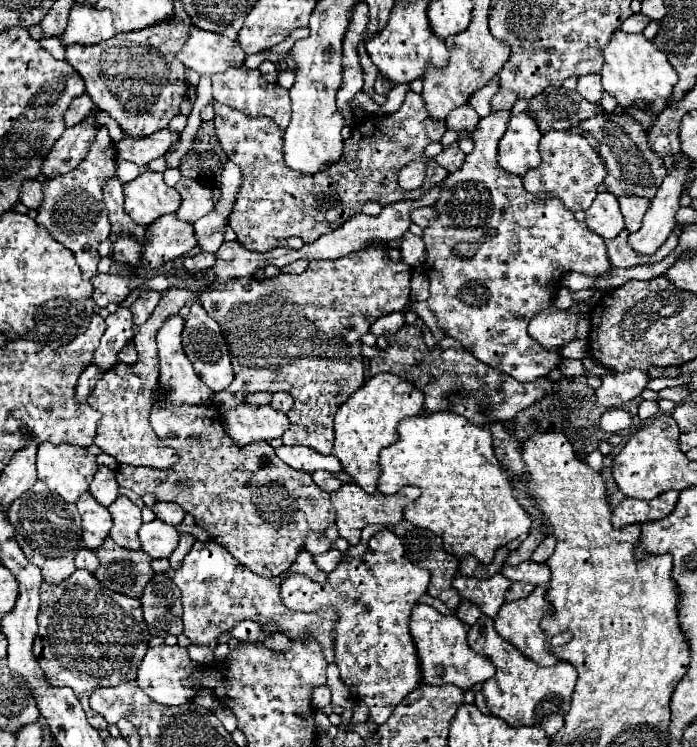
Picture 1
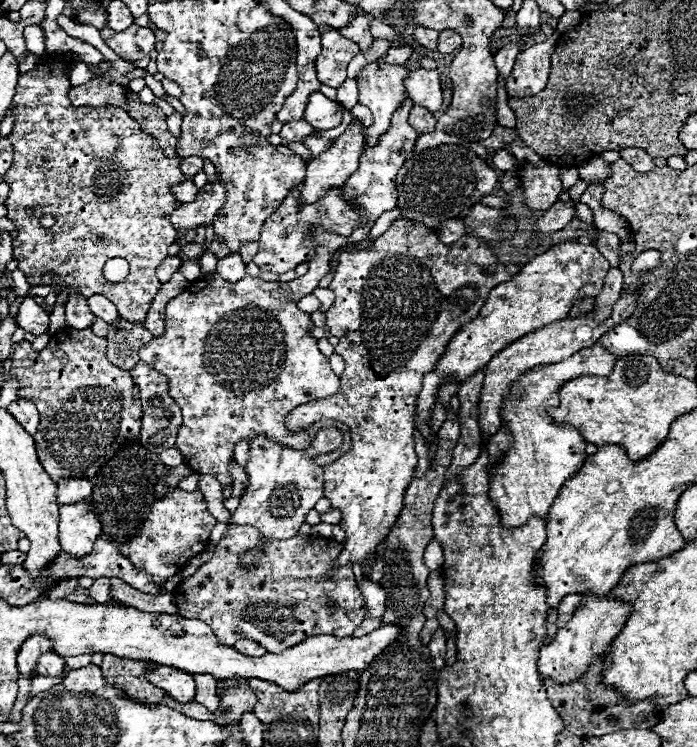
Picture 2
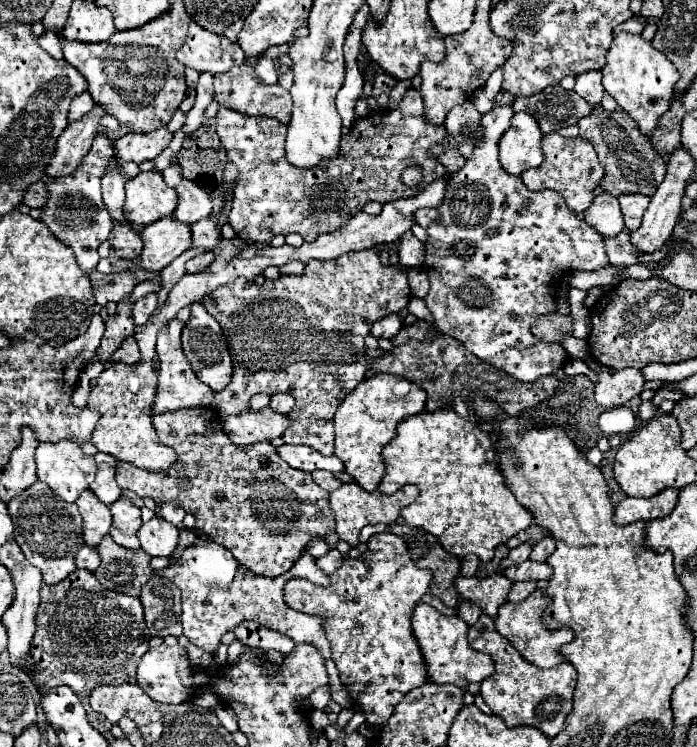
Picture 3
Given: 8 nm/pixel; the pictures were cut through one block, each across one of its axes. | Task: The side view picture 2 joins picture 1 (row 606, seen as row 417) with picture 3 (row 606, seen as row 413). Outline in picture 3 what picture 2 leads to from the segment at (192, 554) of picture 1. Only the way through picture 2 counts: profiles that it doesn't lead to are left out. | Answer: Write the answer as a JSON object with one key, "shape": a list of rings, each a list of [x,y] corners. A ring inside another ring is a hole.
{"shape":[[[196,540],[190,548],[184,548],[182,550],[182,556],[174,562],[170,562],[168,568],[162,568],[158,570],[162,576],[166,576],[170,582],[174,582],[180,592],[182,592],[182,626],[184,626],[184,636],[198,648],[210,652],[212,656],[216,654],[218,646],[220,646],[220,640],[226,632],[232,632],[236,630],[242,622],[258,622],[270,630],[276,630],[288,638],[292,638],[294,644],[312,644],[318,648],[318,652],[324,656],[324,658],[330,658],[330,642],[322,630],[322,622],[318,616],[310,616],[310,614],[304,614],[304,612],[298,612],[298,610],[292,610],[286,600],[284,600],[284,586],[290,578],[306,578],[310,580],[312,584],[318,584],[318,586],[326,586],[330,584],[330,578],[316,566],[316,560],[306,552],[306,556],[302,554],[302,558],[298,558],[294,566],[288,570],[282,576],[270,578],[266,576],[256,576],[252,574],[250,570],[246,570],[244,566],[240,566],[236,562],[236,558],[228,552],[228,548],[216,544],[216,542],[210,542],[210,540]]]}

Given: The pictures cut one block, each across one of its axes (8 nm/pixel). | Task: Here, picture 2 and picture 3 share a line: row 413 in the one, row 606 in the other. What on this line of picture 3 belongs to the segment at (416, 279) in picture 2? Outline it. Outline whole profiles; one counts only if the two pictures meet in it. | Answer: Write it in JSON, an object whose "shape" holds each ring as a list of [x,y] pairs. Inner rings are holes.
{"shape":[[[382,532],[374,534],[368,540],[368,548],[360,558],[344,558],[342,566],[330,576],[330,582],[332,584],[328,588],[320,588],[308,580],[290,580],[284,590],[286,604],[290,604],[298,612],[316,614],[324,620],[324,628],[332,644],[332,660],[338,666],[340,680],[348,690],[352,704],[362,710],[362,714],[366,716],[366,724],[380,728],[388,722],[390,714],[406,692],[428,682],[426,662],[422,660],[422,650],[414,640],[410,622],[414,606],[430,588],[432,572],[418,568],[410,560],[408,548],[400,536],[392,532]]]}

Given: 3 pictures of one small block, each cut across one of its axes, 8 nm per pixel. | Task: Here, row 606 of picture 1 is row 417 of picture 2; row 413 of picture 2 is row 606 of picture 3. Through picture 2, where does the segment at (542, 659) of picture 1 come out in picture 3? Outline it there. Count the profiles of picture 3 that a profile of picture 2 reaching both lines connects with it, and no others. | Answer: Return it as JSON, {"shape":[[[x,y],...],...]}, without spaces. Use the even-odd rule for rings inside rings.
{"shape":[[[538,588],[536,592],[532,592],[526,600],[522,600],[520,604],[512,604],[506,602],[500,606],[498,616],[496,616],[496,630],[520,652],[520,656],[528,662],[534,662],[538,668],[550,668],[550,666],[558,666],[562,664],[566,658],[560,654],[560,648],[574,640],[574,634],[570,628],[562,626],[562,628],[548,628],[542,620],[542,614],[546,612],[548,606],[548,598],[546,594]]]}

